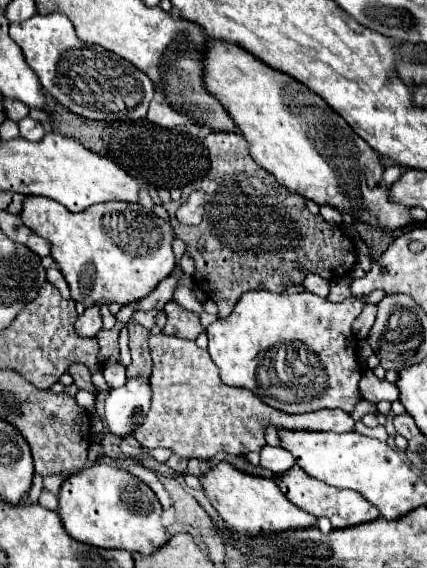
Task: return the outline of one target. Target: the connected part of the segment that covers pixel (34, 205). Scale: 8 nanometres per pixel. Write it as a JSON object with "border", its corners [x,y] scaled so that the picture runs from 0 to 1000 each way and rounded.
{"border":[[[70,343],[56,350],[47,382],[61,400],[70,400],[80,410],[89,410],[108,424],[117,424],[122,452],[141,467],[141,477],[164,502],[169,526],[187,530],[197,540],[239,537],[239,533],[300,537],[309,530],[323,530],[323,526],[342,523],[347,516],[356,516],[365,509],[365,502],[379,491],[389,491],[407,474],[407,445],[403,445],[407,403],[403,403],[403,396],[323,357],[295,357],[295,354],[230,357],[230,361],[206,364],[201,371],[169,375],[136,354],[122,354],[112,347]]]}

